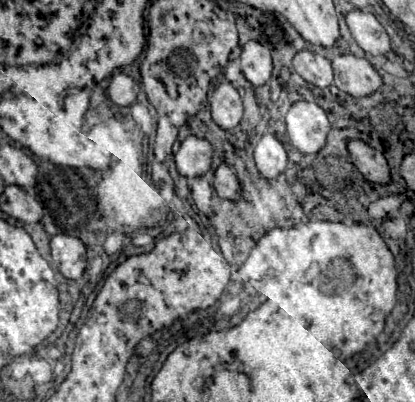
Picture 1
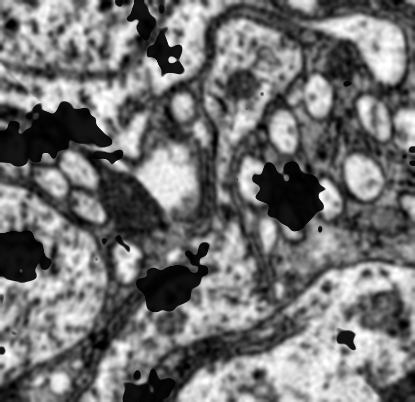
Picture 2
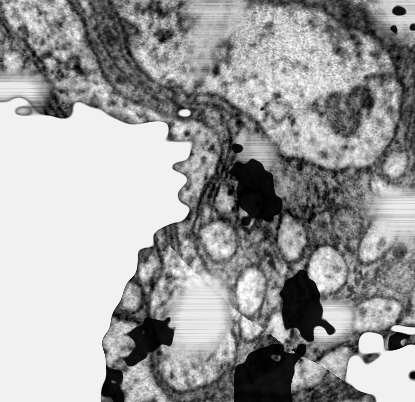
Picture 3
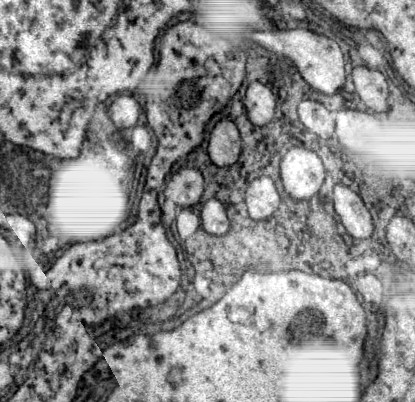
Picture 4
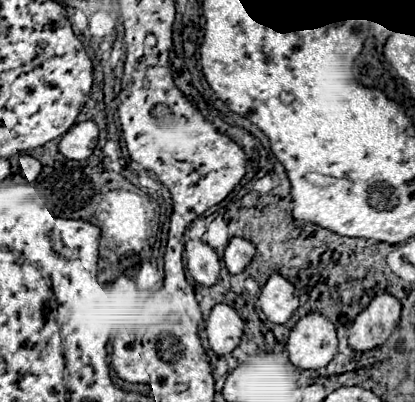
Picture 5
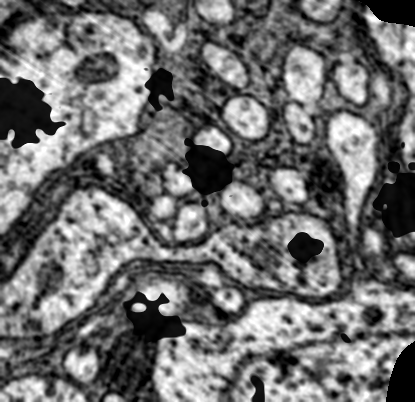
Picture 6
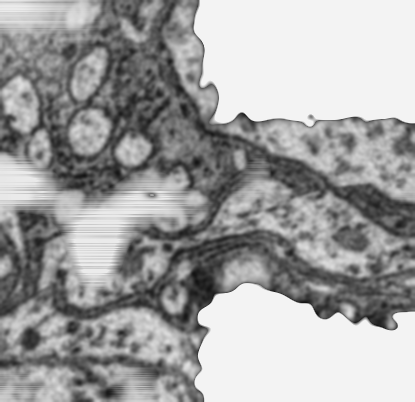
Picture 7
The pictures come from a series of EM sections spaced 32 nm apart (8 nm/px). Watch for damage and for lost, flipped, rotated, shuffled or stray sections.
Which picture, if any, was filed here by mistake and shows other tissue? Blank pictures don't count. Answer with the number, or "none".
none

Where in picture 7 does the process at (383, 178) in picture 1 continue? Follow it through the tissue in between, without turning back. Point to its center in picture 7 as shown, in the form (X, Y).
(88, 75)

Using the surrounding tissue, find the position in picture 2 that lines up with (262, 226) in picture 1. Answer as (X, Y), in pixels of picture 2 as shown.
(320, 266)

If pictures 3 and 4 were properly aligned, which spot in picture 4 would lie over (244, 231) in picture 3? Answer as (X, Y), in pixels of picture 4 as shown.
(210, 198)

